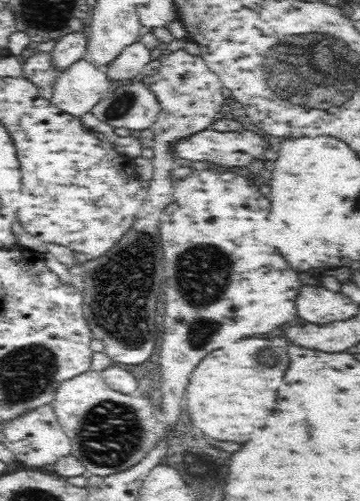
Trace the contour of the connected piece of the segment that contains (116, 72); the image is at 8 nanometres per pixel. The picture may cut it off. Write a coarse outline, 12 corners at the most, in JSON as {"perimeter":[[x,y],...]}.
{"perimeter":[[136,40],[107,65],[111,80],[131,80],[150,62]]}

